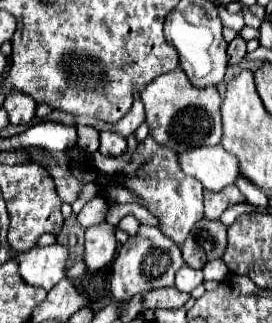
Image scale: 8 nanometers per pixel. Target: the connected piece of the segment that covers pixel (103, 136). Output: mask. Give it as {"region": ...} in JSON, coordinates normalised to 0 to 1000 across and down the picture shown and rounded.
{"region":[[[368,399],[368,474],[375,480],[404,480],[404,486],[426,486],[426,480],[449,480],[463,461],[463,430],[426,412],[426,406],[404,406],[404,399]]]}

